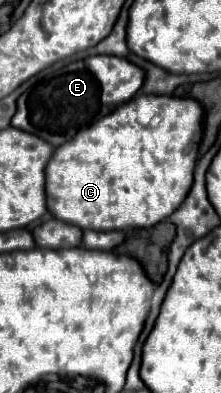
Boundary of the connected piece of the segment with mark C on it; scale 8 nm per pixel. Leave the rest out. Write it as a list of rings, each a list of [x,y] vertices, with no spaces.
[[[136,94],[130,102],[118,106],[112,114],[104,116],[96,124],[80,130],[72,140],[66,144],[58,146],[46,166],[46,206],[50,214],[62,222],[74,224],[82,230],[122,230],[122,228],[148,228],[158,224],[160,220],[168,218],[184,200],[188,194],[188,188],[192,186],[192,172],[196,164],[196,154],[198,154],[198,140],[202,136],[202,106],[196,100],[188,98],[170,98],[170,96],[146,96],[146,94]]]

